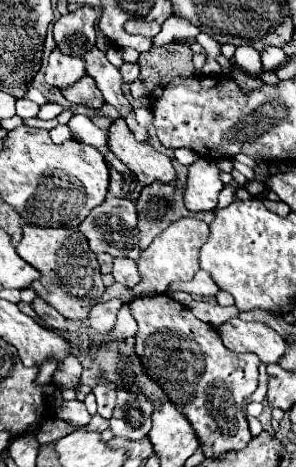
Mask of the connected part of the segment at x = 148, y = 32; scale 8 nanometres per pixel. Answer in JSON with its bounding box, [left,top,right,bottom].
[124,20,161,38]

